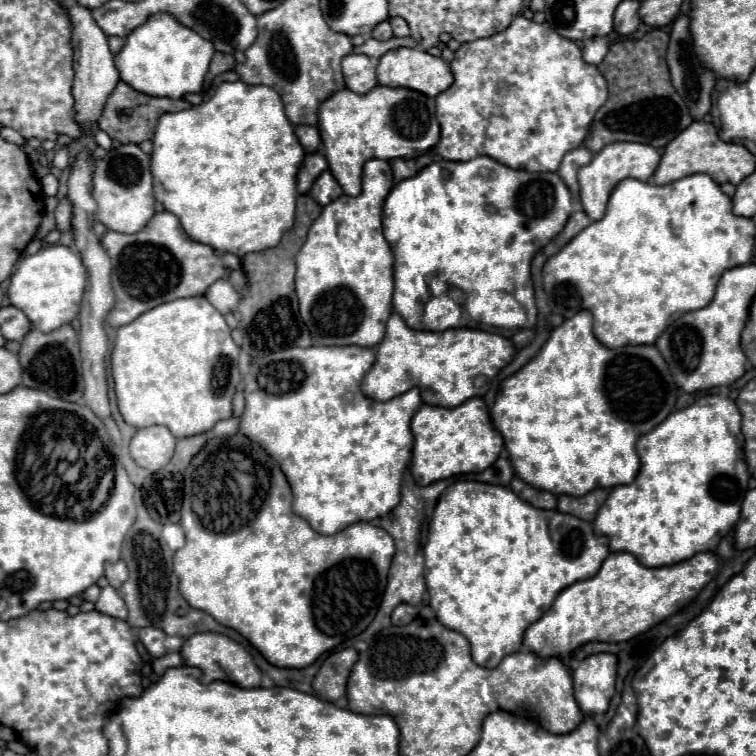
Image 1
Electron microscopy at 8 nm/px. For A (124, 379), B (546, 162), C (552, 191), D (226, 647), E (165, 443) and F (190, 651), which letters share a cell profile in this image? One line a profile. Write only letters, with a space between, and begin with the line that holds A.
A
B
C
D F
E

